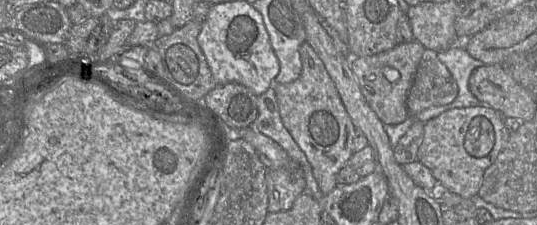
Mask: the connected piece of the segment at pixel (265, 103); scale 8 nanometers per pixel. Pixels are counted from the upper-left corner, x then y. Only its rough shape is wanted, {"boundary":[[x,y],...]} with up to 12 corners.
{"boundary":[[273,87],[258,96],[249,127],[274,140],[299,163],[304,192],[323,195],[312,167],[281,121]]}

